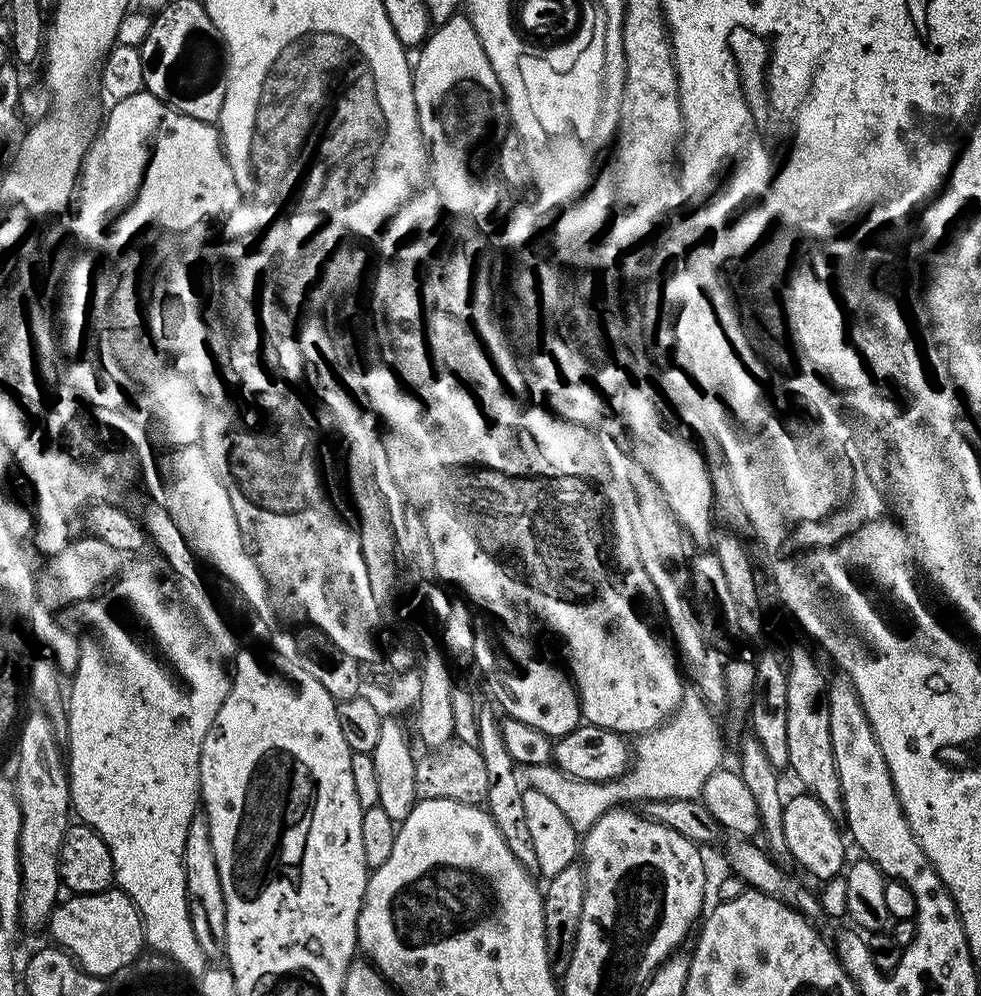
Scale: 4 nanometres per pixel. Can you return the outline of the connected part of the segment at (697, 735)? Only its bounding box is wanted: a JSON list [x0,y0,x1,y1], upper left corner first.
[516,690,721,834]

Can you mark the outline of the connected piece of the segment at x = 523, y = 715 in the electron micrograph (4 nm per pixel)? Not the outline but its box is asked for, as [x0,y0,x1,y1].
[474,632,581,738]

